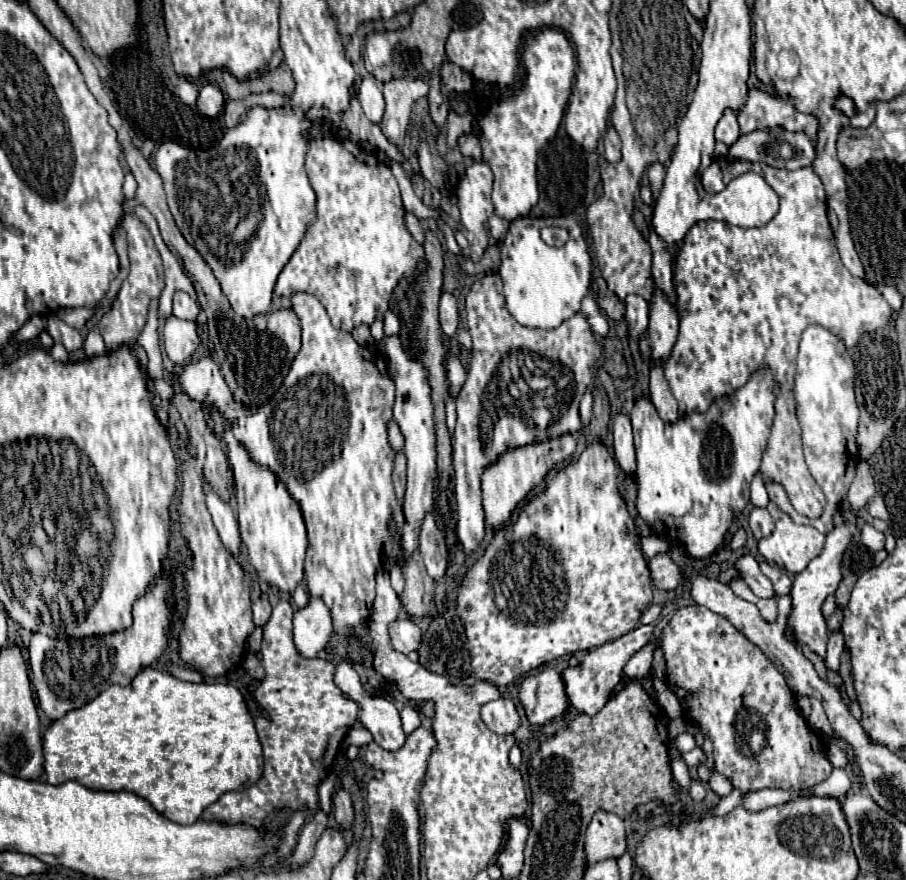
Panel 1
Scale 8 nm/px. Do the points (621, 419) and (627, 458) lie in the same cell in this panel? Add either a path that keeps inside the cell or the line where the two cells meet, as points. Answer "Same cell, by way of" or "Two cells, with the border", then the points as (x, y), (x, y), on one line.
Same cell, by way of (627, 428)

